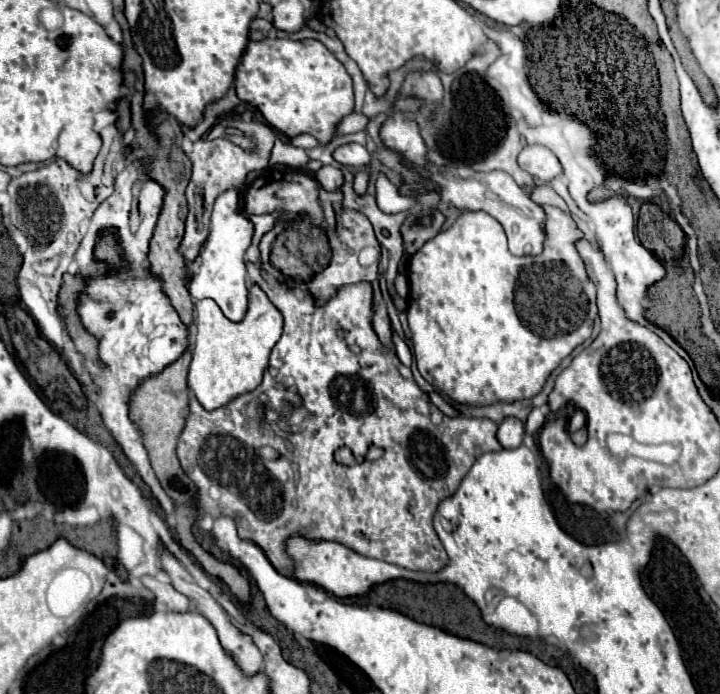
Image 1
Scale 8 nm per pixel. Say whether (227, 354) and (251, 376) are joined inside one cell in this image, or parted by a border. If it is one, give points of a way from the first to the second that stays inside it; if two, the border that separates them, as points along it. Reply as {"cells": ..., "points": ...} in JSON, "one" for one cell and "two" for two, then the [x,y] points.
{"cells":"one","points":[[239,368]]}

